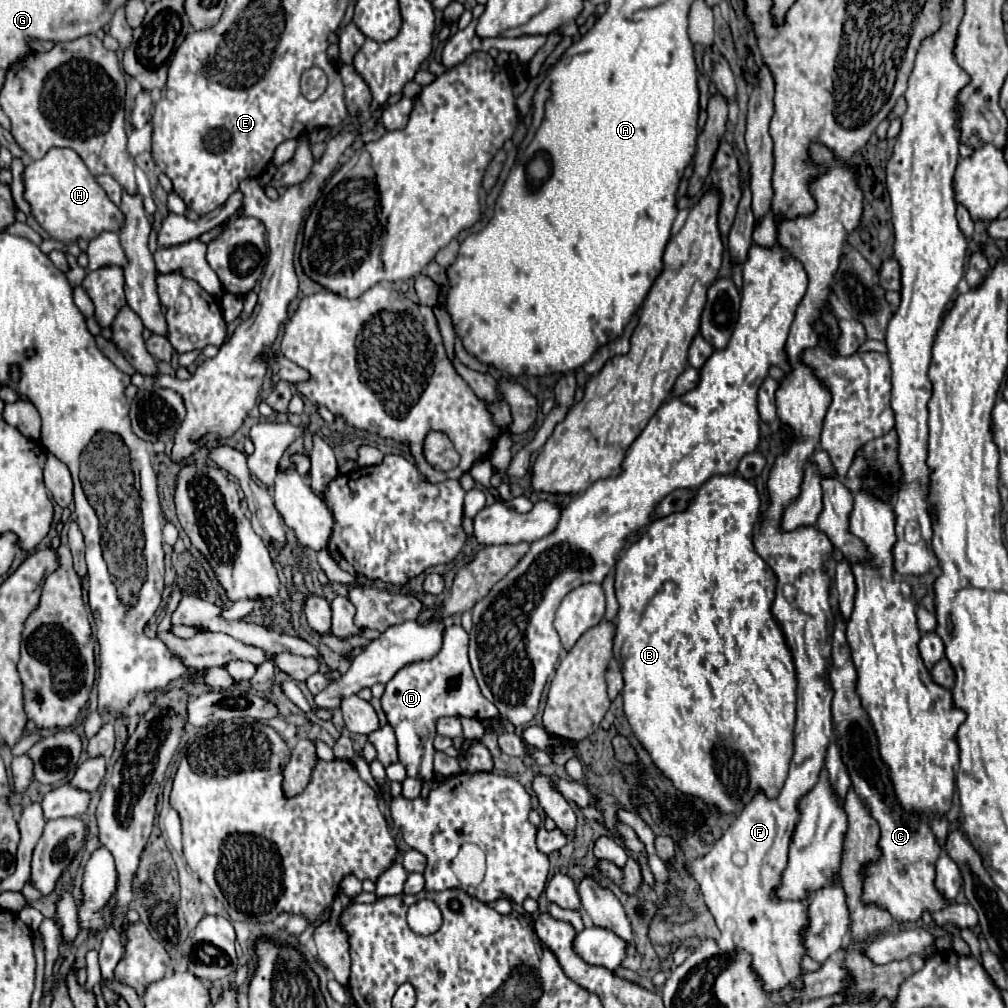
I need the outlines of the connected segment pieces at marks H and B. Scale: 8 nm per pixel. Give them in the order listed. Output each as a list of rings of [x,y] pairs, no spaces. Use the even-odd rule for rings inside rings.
[[[52,148],[42,160],[30,162],[24,172],[24,184],[24,198],[32,206],[32,216],[52,240],[76,244],[78,238],[94,240],[102,232],[120,232],[124,226],[122,210],[112,204],[82,158],[70,148]]]
[[[712,476],[704,486],[700,486],[696,492],[694,492],[694,498],[688,502],[688,508],[684,512],[674,512],[674,514],[668,514],[668,516],[662,516],[662,518],[654,518],[646,530],[642,532],[640,540],[632,542],[624,554],[618,558],[616,562],[616,582],[614,582],[614,588],[616,588],[616,598],[618,598],[618,604],[620,604],[620,610],[618,610],[618,622],[616,622],[616,636],[613,641],[613,656],[620,663],[622,676],[624,679],[624,688],[622,690],[622,698],[624,698],[624,714],[636,734],[636,738],[642,742],[646,742],[646,752],[652,756],[654,764],[664,772],[664,776],[668,776],[672,780],[672,784],[680,790],[680,792],[686,792],[690,796],[698,796],[702,798],[706,804],[714,804],[720,812],[734,812],[738,814],[746,802],[750,802],[750,798],[756,794],[756,790],[764,790],[766,796],[770,798],[776,798],[786,776],[788,776],[788,764],[790,764],[790,758],[792,758],[792,732],[794,732],[794,716],[796,716],[796,674],[794,674],[794,664],[792,664],[792,656],[790,656],[790,650],[786,648],[786,640],[782,640],[782,630],[778,628],[776,620],[772,618],[772,600],[774,600],[774,574],[770,572],[768,564],[756,554],[754,550],[754,530],[756,530],[756,524],[760,520],[760,494],[756,490],[754,484],[750,484],[748,480],[740,478],[740,476]]]

